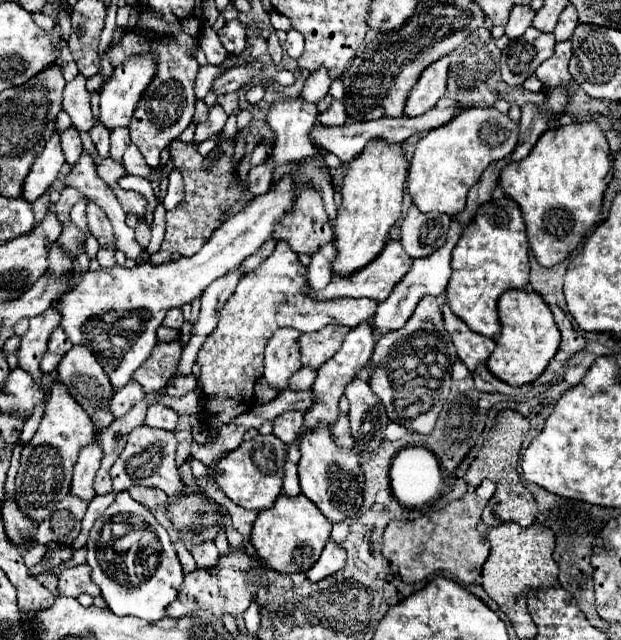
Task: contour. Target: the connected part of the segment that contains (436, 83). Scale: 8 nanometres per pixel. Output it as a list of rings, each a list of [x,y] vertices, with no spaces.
[[[442,57],[440,61],[432,63],[422,73],[422,77],[414,85],[414,89],[408,93],[408,101],[406,101],[406,107],[404,107],[404,115],[418,117],[418,115],[426,113],[428,109],[432,109],[438,103],[438,99],[446,91],[448,65],[450,65],[448,63],[448,57]]]

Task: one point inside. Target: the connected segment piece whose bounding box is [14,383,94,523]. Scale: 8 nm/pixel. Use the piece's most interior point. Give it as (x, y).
(43, 480)

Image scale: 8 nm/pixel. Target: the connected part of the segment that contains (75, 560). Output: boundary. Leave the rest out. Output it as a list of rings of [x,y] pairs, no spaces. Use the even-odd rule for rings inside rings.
[[[85,544],[82,549],[75,551],[72,559],[56,567],[56,569],[52,571],[52,574],[54,573],[56,576],[59,576],[60,573],[67,568],[86,563],[86,547],[87,546]]]

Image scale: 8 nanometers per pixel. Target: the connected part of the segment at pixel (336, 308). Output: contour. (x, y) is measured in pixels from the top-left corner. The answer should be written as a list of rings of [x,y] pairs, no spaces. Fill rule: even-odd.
[[[278,241],[274,253],[258,269],[246,273],[240,279],[234,295],[226,301],[218,327],[198,353],[198,363],[202,367],[200,385],[204,393],[202,409],[206,411],[202,413],[202,423],[208,429],[212,427],[218,433],[222,425],[228,425],[234,421],[234,417],[248,413],[254,407],[254,385],[262,377],[264,347],[276,329],[292,327],[298,331],[316,331],[300,337],[300,353],[302,365],[318,371],[322,363],[334,357],[354,325],[374,321],[378,302],[372,299],[316,301],[308,297],[304,269],[306,267],[298,263],[298,255],[290,249],[290,245],[286,241]]]

